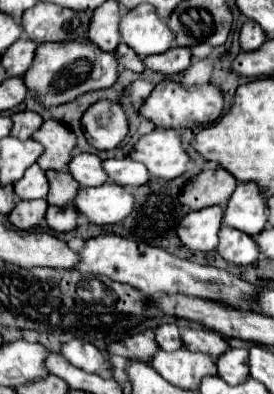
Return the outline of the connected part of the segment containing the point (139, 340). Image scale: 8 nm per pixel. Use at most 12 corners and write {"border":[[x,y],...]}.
{"border":[[154,333],[128,337],[108,347],[110,355],[150,363],[158,349]]}

